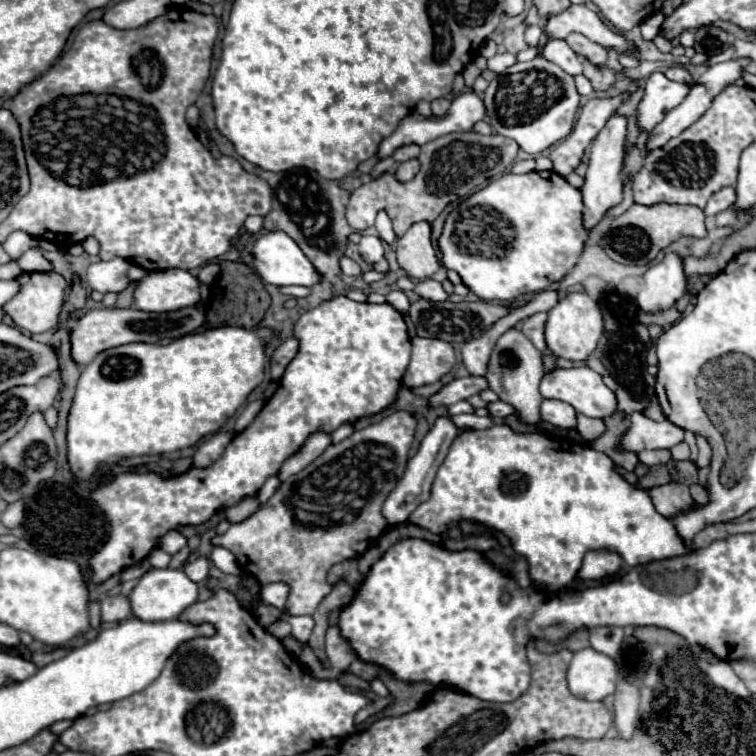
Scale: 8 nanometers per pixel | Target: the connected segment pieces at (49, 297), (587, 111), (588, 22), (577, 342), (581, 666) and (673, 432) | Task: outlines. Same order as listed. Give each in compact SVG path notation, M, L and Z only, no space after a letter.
M48 271L48 273L24 273L18 277L22 283L20 293L4 305L4 313L14 321L16 327L26 329L28 333L44 333L58 323L68 283L62 275Z
M620 93L614 97L594 97L580 109L572 133L566 139L562 139L556 145L556 149L550 153L554 171L558 175L566 177L580 165L586 147L606 125L608 117L626 101L628 101L628 93Z
M572 5L568 11L550 17L544 25L544 33L550 39L566 39L566 35L570 35L570 33L582 33L590 41L594 41L610 51L616 51L616 53L626 53L626 51L636 49L626 39L624 33L608 27L598 17L598 13L594 13L586 5Z
M570 293L548 311L546 345L548 351L556 357L564 357L570 361L586 361L588 355L596 349L600 335L602 335L602 313L598 303L588 293Z
M586 647L574 653L572 663L568 667L568 687L576 697L588 699L588 701L602 701L606 695L614 693L616 681L618 681L618 667L612 657L602 655L592 647Z
M644 413L630 415L630 427L620 437L624 451L638 453L642 449L672 449L684 439L684 431L670 421L656 423Z

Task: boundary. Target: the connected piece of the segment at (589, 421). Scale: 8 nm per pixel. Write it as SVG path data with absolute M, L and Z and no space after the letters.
M578 413L576 415L576 421L578 421L578 425L576 425L576 429L578 429L578 433L584 437L584 441L594 441L596 437L600 437L602 433L604 433L604 421L602 419L594 419L594 417L586 417L586 415L582 415L582 413Z

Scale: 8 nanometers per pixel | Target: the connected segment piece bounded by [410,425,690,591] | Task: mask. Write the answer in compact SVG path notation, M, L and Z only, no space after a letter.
M508 425L460 433L436 473L430 499L420 503L410 515L410 523L432 533L442 533L460 519L472 519L490 531L504 533L512 541L514 551L528 559L532 583L542 585L548 591L560 591L570 585L576 579L584 555L592 549L618 553L630 567L690 553L672 519L662 517L654 509L646 491L626 483L614 471L614 463L604 453L598 453L588 445L550 439L542 433L518 435Z

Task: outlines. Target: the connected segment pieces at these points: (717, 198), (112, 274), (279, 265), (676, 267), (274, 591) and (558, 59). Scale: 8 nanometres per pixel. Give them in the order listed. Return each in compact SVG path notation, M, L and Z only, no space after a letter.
M722 187L720 191L716 191L710 197L704 213L706 215L716 215L716 213L720 213L720 211L732 207L732 205L734 205L734 187Z
M114 257L110 261L96 261L88 267L86 281L94 291L120 293L130 283L128 269L130 269L130 263L122 257Z
M270 231L270 233L262 235L262 237L258 237L258 241L254 243L252 255L254 255L256 271L262 277L262 281L270 283L274 287L286 287L286 285L312 287L312 285L320 283L320 279L322 279L320 273L316 271L316 267L302 253L302 249L284 231Z
M666 253L664 259L644 273L644 289L636 301L642 311L656 313L672 307L686 291L688 279L678 253Z
M270 583L270 585L262 587L262 601L268 605L284 609L286 597L288 597L288 585L286 583Z
M548 41L548 45L544 47L542 55L544 55L548 61L560 65L560 67L562 67L566 73L570 73L570 75L582 73L582 63L580 63L578 55L570 49L570 45L568 45L566 41Z

